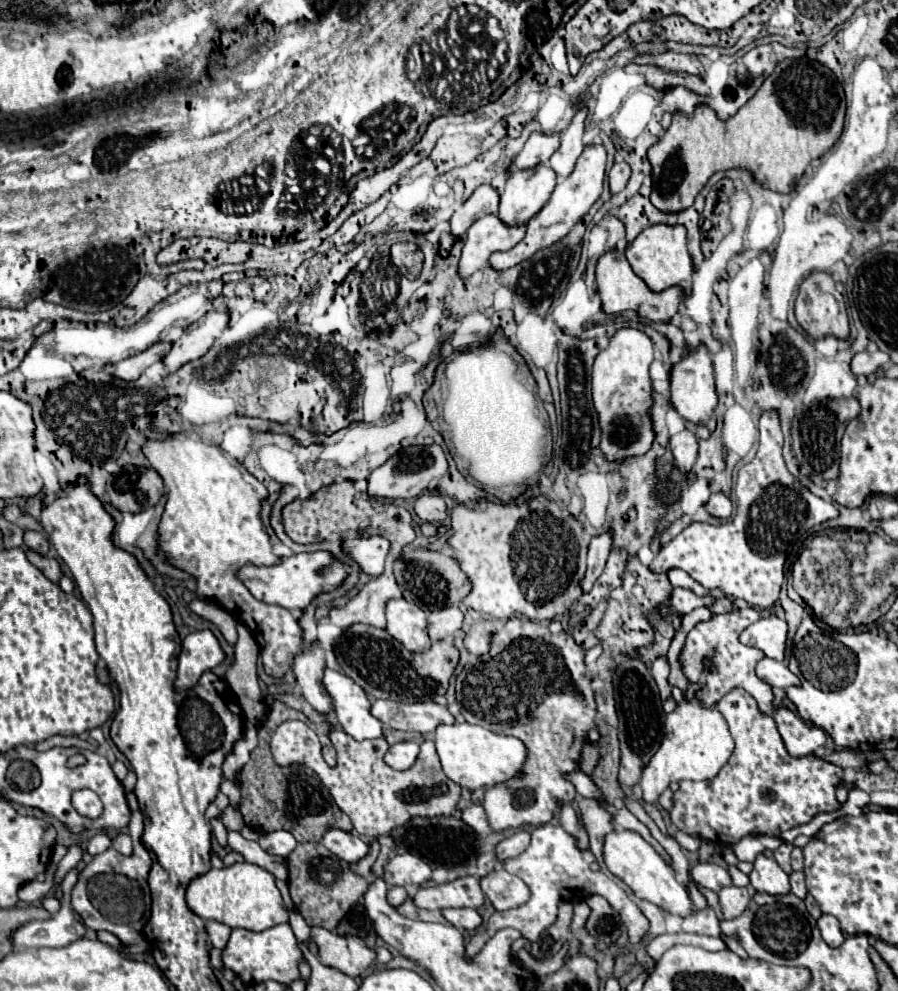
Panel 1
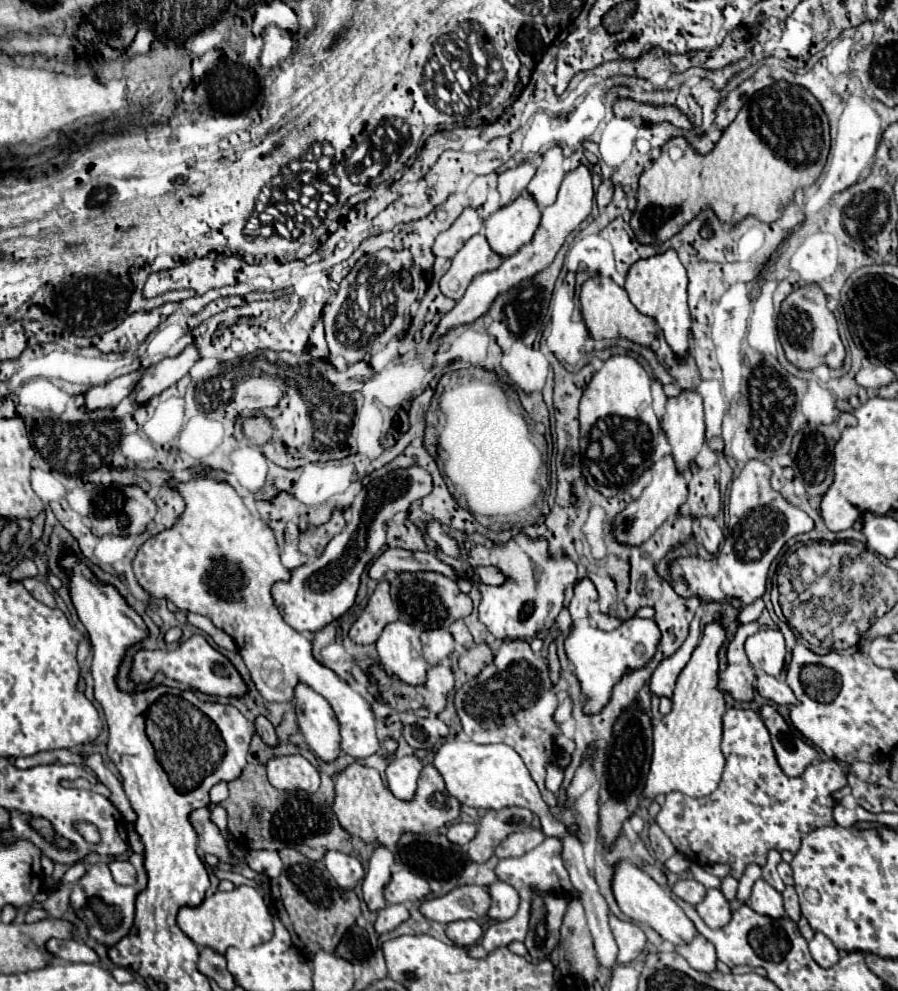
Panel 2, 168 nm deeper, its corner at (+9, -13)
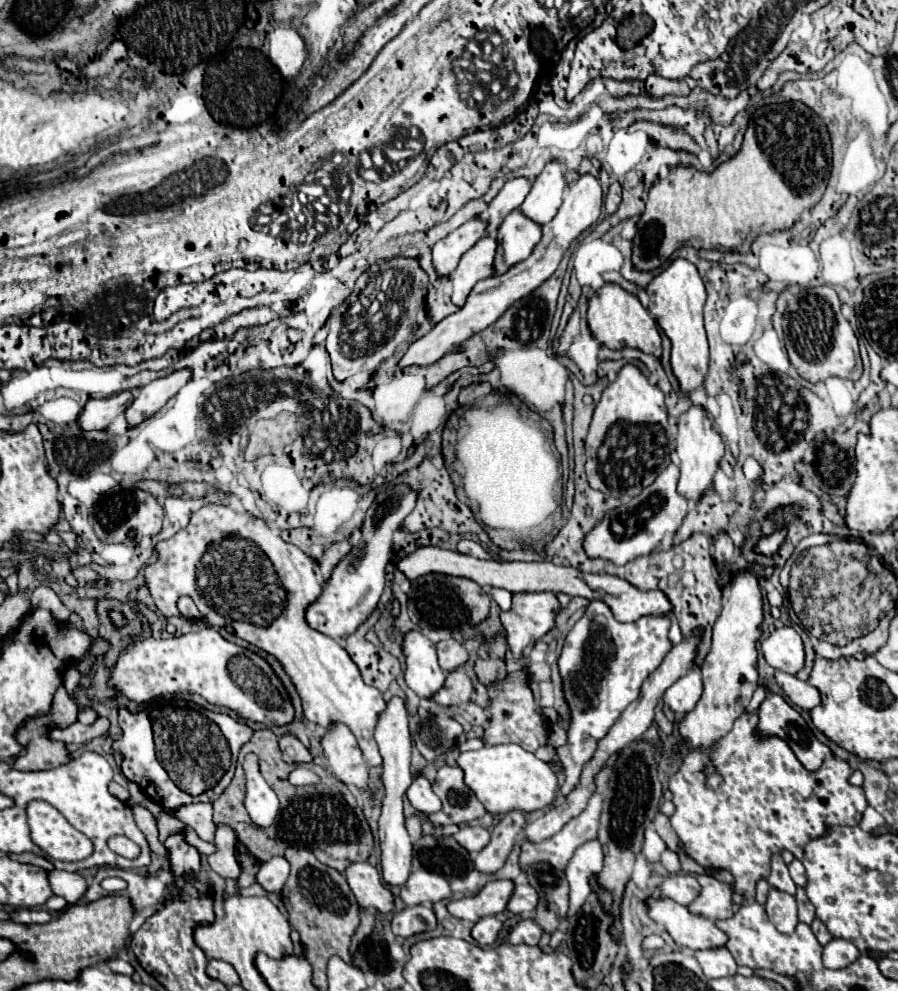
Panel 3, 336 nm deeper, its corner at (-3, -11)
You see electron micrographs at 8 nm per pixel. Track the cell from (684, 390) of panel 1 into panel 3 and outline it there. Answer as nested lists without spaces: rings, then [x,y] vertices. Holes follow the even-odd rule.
[[[692,405],[678,417],[678,437],[676,437],[676,453],[680,457],[680,483],[678,493],[686,499],[698,499],[712,485],[712,477],[716,467],[724,455],[724,443],[720,435],[712,427],[712,419],[706,409]]]

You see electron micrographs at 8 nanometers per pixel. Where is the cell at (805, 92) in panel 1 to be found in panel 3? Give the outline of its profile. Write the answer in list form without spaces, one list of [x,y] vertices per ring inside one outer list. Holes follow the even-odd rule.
[[[784,101],[758,107],[750,117],[742,147],[734,157],[720,163],[710,173],[678,165],[668,173],[666,179],[656,181],[650,187],[648,203],[640,217],[644,225],[638,225],[638,233],[632,241],[632,261],[638,269],[656,269],[674,253],[674,249],[684,245],[694,249],[746,253],[758,235],[790,229],[800,219],[804,209],[814,207],[820,201],[830,179],[830,167],[832,143],[824,117],[800,101]]]

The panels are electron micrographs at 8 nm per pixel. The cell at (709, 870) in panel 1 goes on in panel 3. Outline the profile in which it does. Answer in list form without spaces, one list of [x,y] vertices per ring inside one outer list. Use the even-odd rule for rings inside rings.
[[[676,873],[668,875],[666,881],[660,885],[660,895],[674,899],[676,903],[690,905],[698,895],[700,895],[700,883],[696,881],[694,875],[686,873]]]

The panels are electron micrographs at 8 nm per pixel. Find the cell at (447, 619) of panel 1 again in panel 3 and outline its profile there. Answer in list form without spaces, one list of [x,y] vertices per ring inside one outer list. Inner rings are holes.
[[[454,637],[444,639],[444,641],[438,641],[438,643],[436,643],[436,649],[438,649],[440,667],[442,667],[444,671],[458,669],[458,667],[462,667],[462,665],[468,661],[468,651],[466,651],[464,645],[462,645],[460,641],[456,641]]]

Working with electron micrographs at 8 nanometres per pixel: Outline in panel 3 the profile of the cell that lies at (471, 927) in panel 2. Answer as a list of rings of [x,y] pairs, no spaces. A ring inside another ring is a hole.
[[[484,917],[472,927],[472,937],[478,945],[492,945],[498,939],[498,933],[502,929],[502,923],[496,917]]]

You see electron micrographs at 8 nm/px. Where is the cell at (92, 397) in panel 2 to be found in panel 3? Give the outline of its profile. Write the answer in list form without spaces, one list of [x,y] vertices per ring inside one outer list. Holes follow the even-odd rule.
[[[122,391],[122,393],[116,393],[112,397],[104,397],[104,399],[90,399],[80,417],[78,417],[78,423],[84,431],[92,431],[92,429],[106,429],[112,419],[126,411],[126,407],[134,401],[132,397],[132,391]]]

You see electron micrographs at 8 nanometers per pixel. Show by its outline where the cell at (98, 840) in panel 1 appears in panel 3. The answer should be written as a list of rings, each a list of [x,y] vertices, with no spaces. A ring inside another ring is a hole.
[[[54,869],[48,873],[48,881],[50,881],[54,895],[64,897],[70,905],[76,903],[86,891],[86,879],[80,873],[68,873],[68,871]]]

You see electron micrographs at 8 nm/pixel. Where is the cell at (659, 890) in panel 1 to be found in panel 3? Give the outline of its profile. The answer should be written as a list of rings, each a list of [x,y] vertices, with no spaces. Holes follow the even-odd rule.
[[[652,893],[644,903],[648,907],[648,915],[656,923],[664,925],[680,947],[688,947],[692,951],[714,949],[728,941],[724,931],[716,929],[710,919],[692,913],[686,905],[680,905],[668,897],[660,897],[658,893]]]

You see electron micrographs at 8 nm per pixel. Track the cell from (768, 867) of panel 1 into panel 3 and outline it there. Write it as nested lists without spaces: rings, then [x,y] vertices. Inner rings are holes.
[[[770,889],[768,901],[766,901],[766,913],[768,919],[774,923],[774,927],[782,933],[792,933],[798,925],[798,911],[796,911],[796,899],[780,889]]]

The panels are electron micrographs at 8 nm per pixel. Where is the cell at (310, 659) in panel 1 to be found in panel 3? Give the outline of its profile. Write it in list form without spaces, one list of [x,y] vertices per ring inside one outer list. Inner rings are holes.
[[[332,721],[322,735],[322,749],[334,775],[358,789],[368,787],[368,765],[360,753],[354,733],[338,721]]]

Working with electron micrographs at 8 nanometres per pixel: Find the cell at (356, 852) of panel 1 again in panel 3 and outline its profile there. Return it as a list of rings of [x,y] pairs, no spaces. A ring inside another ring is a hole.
[[[358,861],[358,863],[350,863],[346,867],[344,875],[346,875],[348,885],[360,907],[364,907],[364,909],[372,907],[382,913],[392,911],[392,907],[394,907],[392,893],[384,885],[376,867],[372,867],[368,861]]]

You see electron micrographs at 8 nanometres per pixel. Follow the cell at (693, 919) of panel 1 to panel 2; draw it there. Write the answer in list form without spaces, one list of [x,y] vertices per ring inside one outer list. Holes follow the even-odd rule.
[[[696,935],[690,943],[676,947],[676,951],[690,963],[692,969],[712,973],[716,971],[716,951],[708,939]]]

